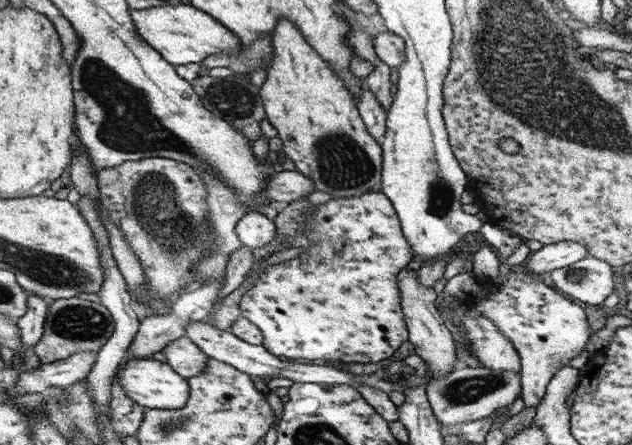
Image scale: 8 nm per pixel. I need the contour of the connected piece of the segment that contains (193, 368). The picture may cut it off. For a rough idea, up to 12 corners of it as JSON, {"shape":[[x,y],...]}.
{"shape":[[186,335],[167,344],[167,364],[185,379],[206,372],[208,357]]}

